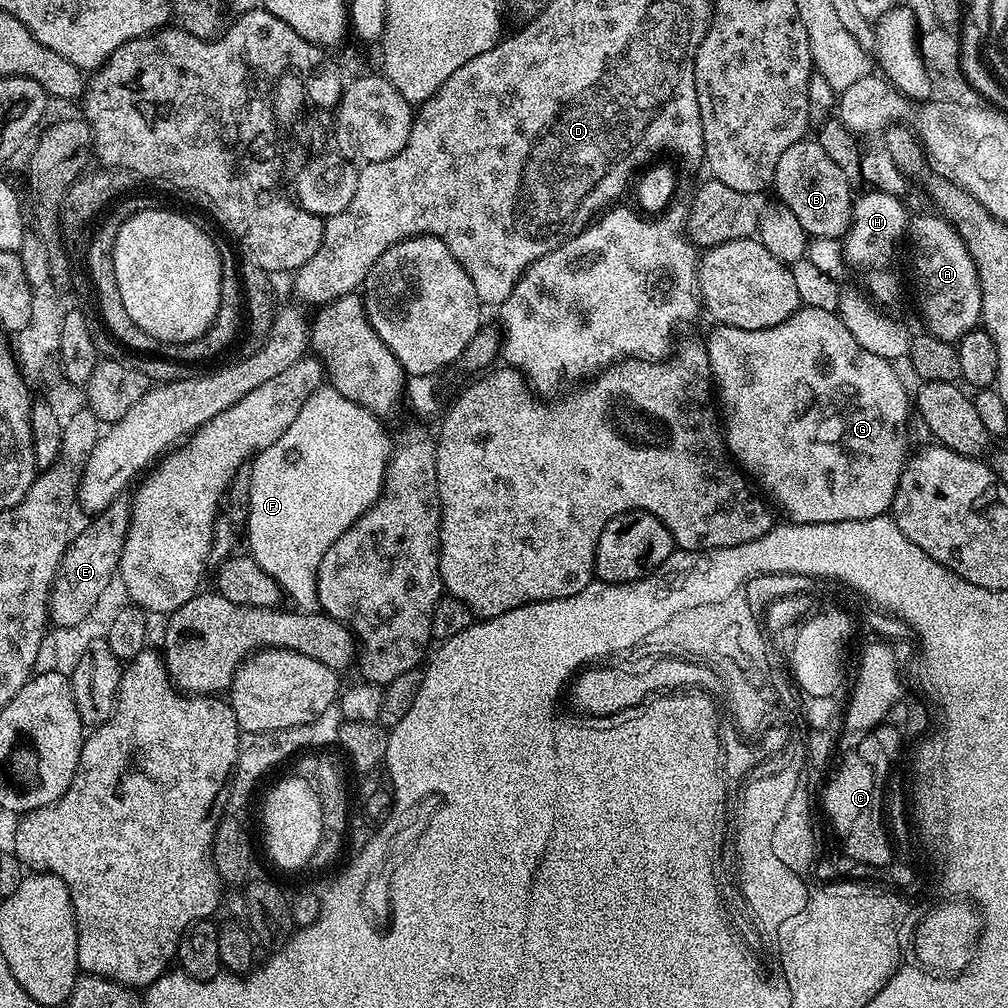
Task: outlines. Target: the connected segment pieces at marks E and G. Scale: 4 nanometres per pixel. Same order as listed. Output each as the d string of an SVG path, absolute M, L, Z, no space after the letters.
M121 498L106 506L106 510L93 515L92 520L80 533L73 535L64 551L62 562L56 571L56 581L52 583L52 598L50 601L50 620L56 628L72 627L82 623L95 613L99 606L102 590L109 585L112 576L117 575L124 543L128 537L128 527L132 521L132 506L127 499Z
M802 306L794 315L786 318L786 322L762 330L742 330L725 324L713 327L713 329L708 336L706 351L712 367L712 378L718 389L718 400L722 405L722 428L726 433L726 447L734 457L735 463L749 477L756 476L757 482L788 511L787 519L791 523L833 524L847 520L869 520L875 516L885 515L896 493L900 471L904 469L906 453L910 448L907 440L910 392L904 389L899 374L892 369L895 367L889 361L878 358L878 354L870 354L870 350L862 350L854 334L846 330L846 326L836 312L827 312L817 308Z

